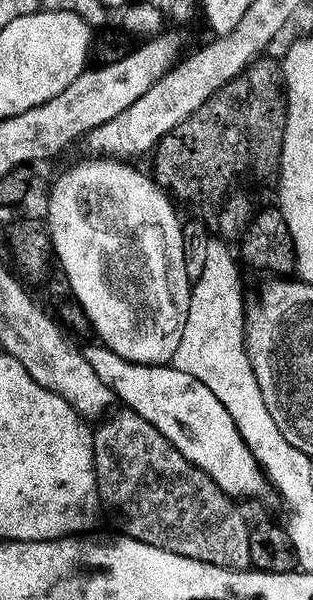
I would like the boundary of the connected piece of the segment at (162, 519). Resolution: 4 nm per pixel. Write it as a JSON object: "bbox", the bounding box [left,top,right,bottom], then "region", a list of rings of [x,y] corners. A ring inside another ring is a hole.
{"bbox":[92,410,252,570],"region":[[[118,410],[100,422],[97,426],[101,426],[95,427],[92,436],[96,497],[103,513],[105,510],[109,520],[120,529],[117,531],[125,538],[142,540],[142,544],[154,544],[154,548],[162,548],[190,560],[202,560],[227,570],[249,569],[252,566],[250,522],[244,519],[233,497],[224,492],[202,468],[186,460],[154,425],[133,410]]]}

